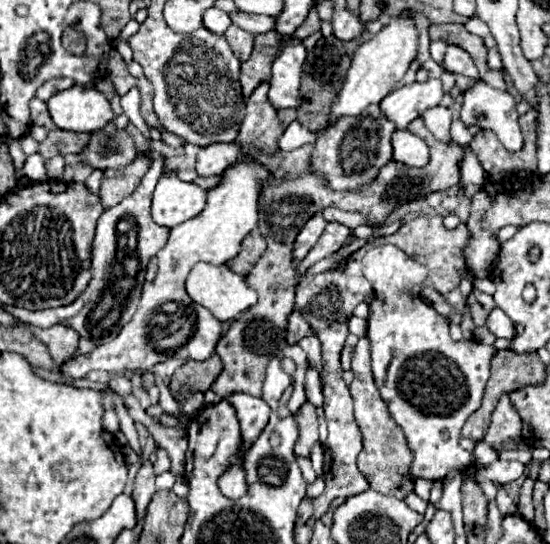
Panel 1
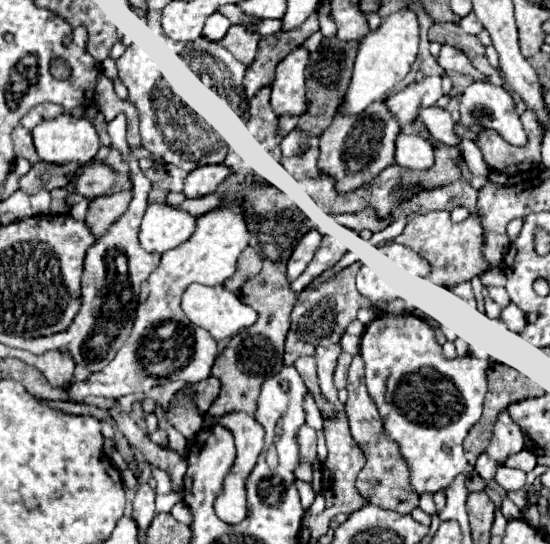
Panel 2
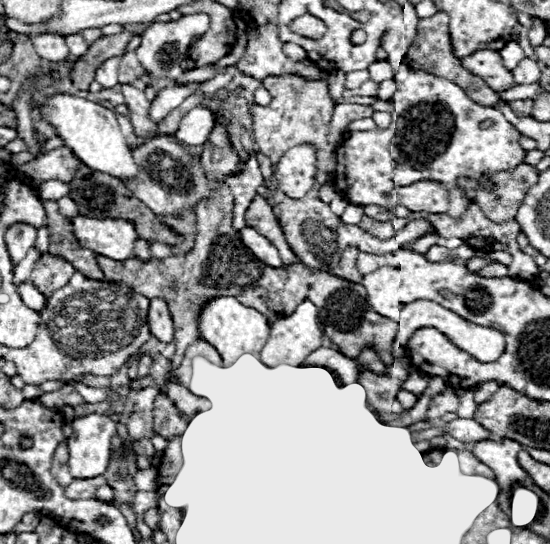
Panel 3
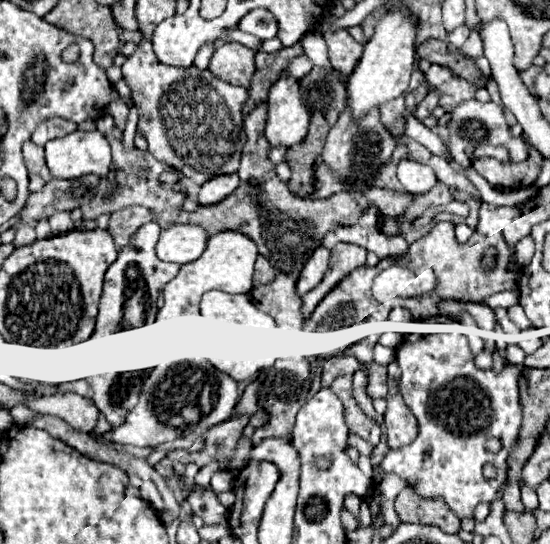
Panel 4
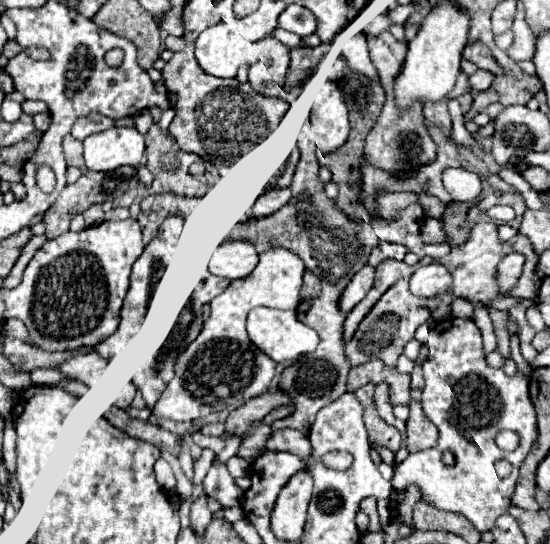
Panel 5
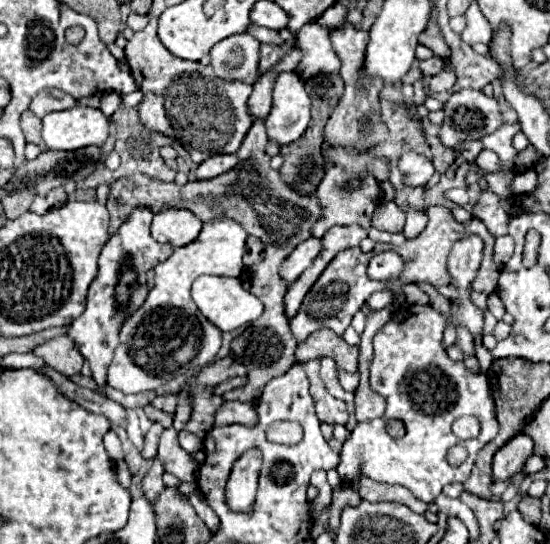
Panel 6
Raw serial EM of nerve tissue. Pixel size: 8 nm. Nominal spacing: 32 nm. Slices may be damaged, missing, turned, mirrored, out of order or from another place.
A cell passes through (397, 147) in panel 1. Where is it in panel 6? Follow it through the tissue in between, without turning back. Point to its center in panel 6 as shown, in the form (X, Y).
(417, 171)

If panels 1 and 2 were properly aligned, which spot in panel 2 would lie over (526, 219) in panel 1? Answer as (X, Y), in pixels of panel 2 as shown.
(533, 211)

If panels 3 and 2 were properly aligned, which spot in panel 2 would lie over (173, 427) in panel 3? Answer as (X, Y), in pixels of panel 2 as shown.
(100, 218)

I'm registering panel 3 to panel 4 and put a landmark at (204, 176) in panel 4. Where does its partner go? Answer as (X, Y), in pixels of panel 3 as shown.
(144, 329)

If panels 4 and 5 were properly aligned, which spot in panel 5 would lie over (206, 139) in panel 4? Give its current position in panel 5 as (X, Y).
(237, 138)

